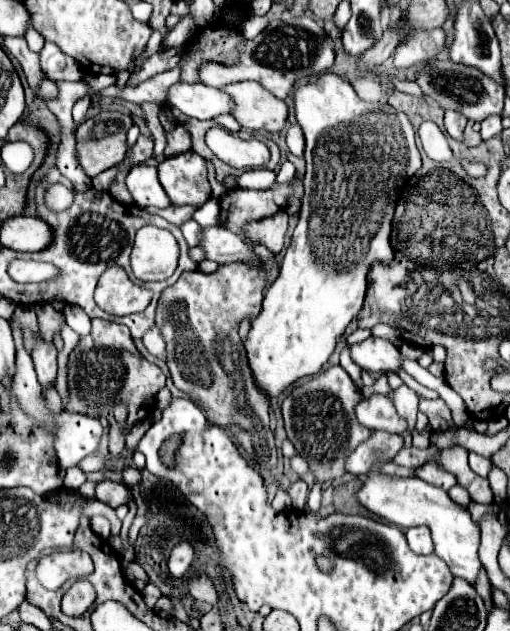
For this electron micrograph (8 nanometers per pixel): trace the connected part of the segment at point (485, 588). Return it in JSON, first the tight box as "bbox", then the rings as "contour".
{"bbox":[475,571,493,611],"contour":[[[481,571],[481,577],[479,577],[479,581],[477,581],[475,589],[477,589],[477,593],[483,597],[487,611],[491,611],[491,609],[493,609],[493,601],[491,601],[491,583],[489,583],[489,579],[487,579],[487,573],[485,573],[485,571]]]}

